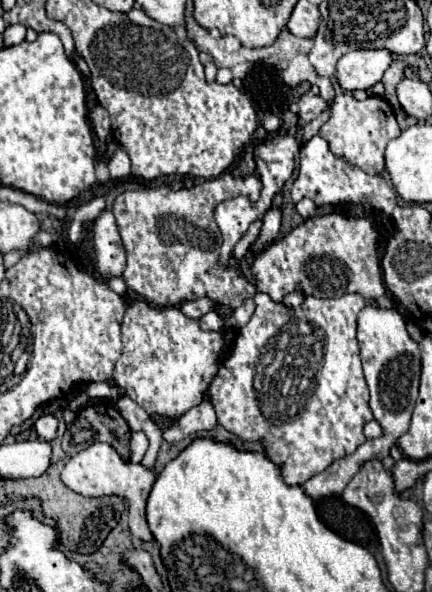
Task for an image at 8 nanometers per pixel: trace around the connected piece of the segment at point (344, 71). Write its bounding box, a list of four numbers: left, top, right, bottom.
[336,50,392,92]

